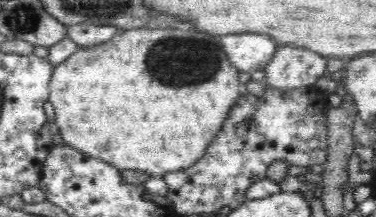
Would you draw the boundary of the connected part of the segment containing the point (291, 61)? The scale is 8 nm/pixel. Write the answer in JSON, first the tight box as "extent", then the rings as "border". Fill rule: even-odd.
{"extent":[266,46,327,90],"border":[[[278,46],[267,62],[266,79],[275,89],[293,90],[315,86],[323,76],[327,58],[304,47]]]}

